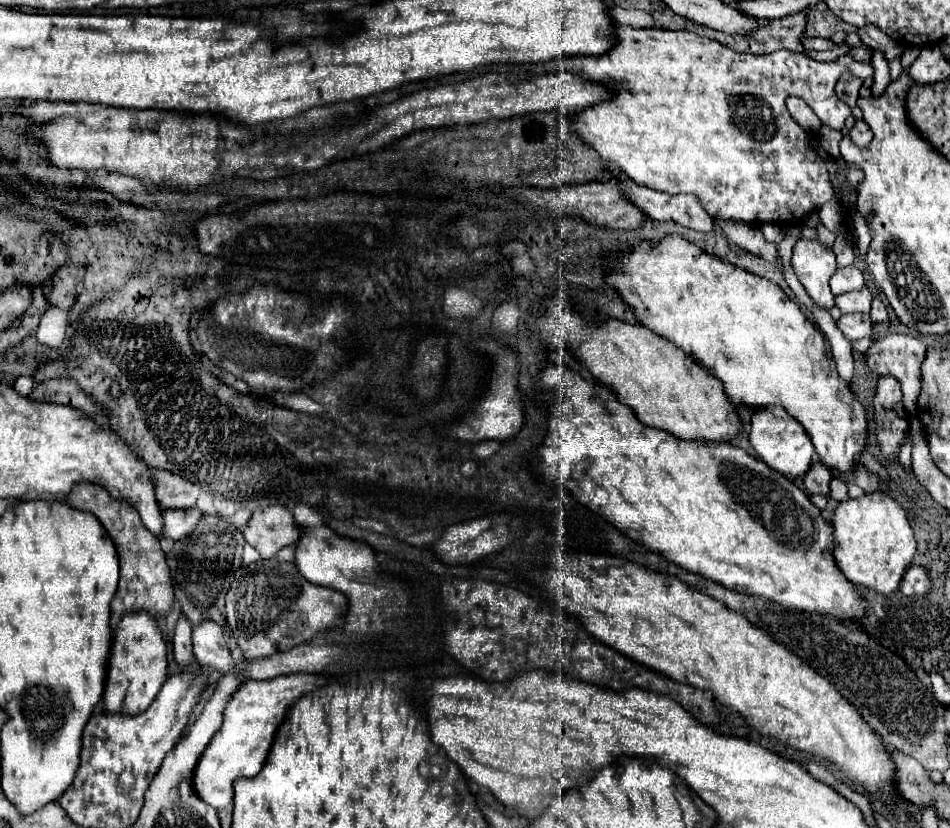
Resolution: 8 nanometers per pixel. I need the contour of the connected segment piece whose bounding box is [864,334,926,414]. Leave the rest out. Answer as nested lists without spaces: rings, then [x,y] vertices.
[[[888,334],[882,340],[874,340],[864,356],[866,356],[866,364],[868,364],[870,372],[874,372],[878,376],[890,374],[902,384],[904,406],[910,414],[916,412],[916,404],[918,404],[918,396],[920,396],[920,380],[922,380],[920,366],[926,356],[926,344],[920,338],[910,336],[910,334],[906,334],[906,336],[904,334]]]

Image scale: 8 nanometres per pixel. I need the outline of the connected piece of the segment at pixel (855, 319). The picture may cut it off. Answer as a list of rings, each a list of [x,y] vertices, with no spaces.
[[[842,314],[836,320],[836,326],[850,342],[872,336],[872,320],[868,314]]]

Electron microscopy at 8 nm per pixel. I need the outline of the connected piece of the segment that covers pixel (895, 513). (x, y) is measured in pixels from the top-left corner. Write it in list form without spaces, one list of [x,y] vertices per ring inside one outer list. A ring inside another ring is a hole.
[[[884,492],[864,494],[856,500],[848,498],[834,510],[832,528],[836,566],[852,584],[866,586],[884,596],[898,590],[904,570],[914,558],[916,540],[904,508],[894,498]]]

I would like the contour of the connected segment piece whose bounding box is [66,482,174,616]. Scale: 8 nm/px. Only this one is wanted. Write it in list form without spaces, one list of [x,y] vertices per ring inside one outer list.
[[[84,482],[76,484],[72,488],[72,492],[68,494],[66,502],[72,508],[92,512],[102,522],[102,526],[106,528],[106,532],[110,534],[110,538],[112,538],[112,542],[118,550],[120,582],[118,582],[116,596],[112,600],[112,612],[126,614],[126,612],[144,608],[152,616],[166,616],[170,612],[172,600],[174,600],[174,590],[172,590],[168,564],[166,564],[166,558],[164,558],[164,550],[160,548],[158,536],[154,536],[142,524],[138,512],[128,502],[112,498],[102,486],[88,484],[88,482],[86,484]]]

